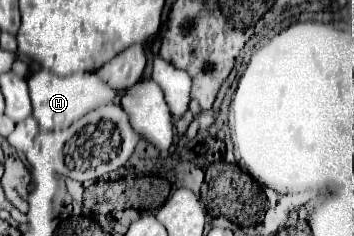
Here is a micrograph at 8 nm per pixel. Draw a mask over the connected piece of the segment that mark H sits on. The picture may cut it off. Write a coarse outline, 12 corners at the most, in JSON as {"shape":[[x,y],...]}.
{"shape":[[97,73],[29,77],[43,131],[69,127],[121,97]]}

